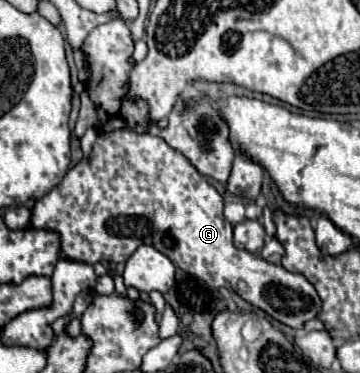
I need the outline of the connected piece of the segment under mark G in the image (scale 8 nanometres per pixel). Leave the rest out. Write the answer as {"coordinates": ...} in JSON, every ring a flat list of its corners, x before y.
{"coordinates":[[121,129,109,135,99,135,91,159,83,159,79,165,67,171,63,181,41,197,31,215,35,229,55,229,61,233,61,255,95,265,97,261,119,263,127,261,131,253,147,243,165,253,185,273,199,277,209,287,233,289,239,297,269,313,273,319,301,329,305,321,315,319,321,311,321,299,315,287,299,273,285,271,281,265,267,263,255,253,239,251,233,245,231,223,223,217,223,197,215,191,207,179,197,173,189,159,175,149,169,149,161,137,135,135,129,129]]}

